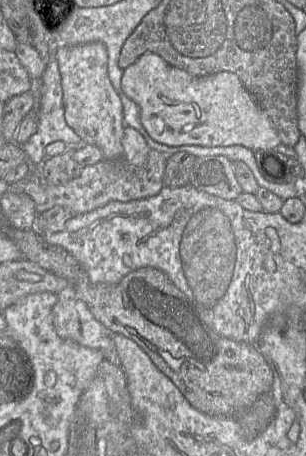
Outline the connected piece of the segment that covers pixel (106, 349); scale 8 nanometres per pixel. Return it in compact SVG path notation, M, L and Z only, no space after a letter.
M70 285L58 293L52 319L55 331L61 338L98 350L104 360L121 365L113 332L94 317L86 303L75 296Z

